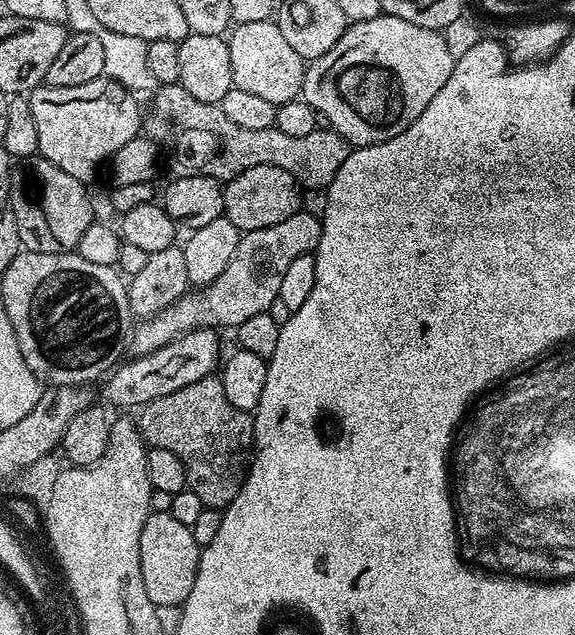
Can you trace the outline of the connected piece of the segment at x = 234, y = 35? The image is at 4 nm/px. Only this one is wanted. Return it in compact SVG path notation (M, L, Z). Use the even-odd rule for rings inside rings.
M274 19L235 24L230 29L227 45L233 62L234 87L250 90L276 106L294 100L302 93L305 61L299 57L297 50L293 50L293 46L289 46Z

